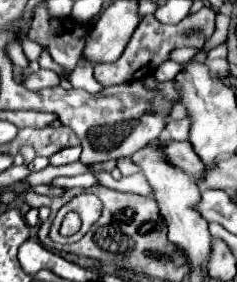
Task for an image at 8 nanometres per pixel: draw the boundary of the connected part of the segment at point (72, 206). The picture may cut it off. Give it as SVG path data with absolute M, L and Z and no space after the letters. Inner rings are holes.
M81 194L81 196L75 196L69 204L65 204L58 211L52 223L49 237L54 242L61 244L78 242L99 216L101 216L101 200L99 200L95 194ZM69 212L77 212L83 220L83 227L75 234L75 240L64 240L63 236L59 233L59 227Z

